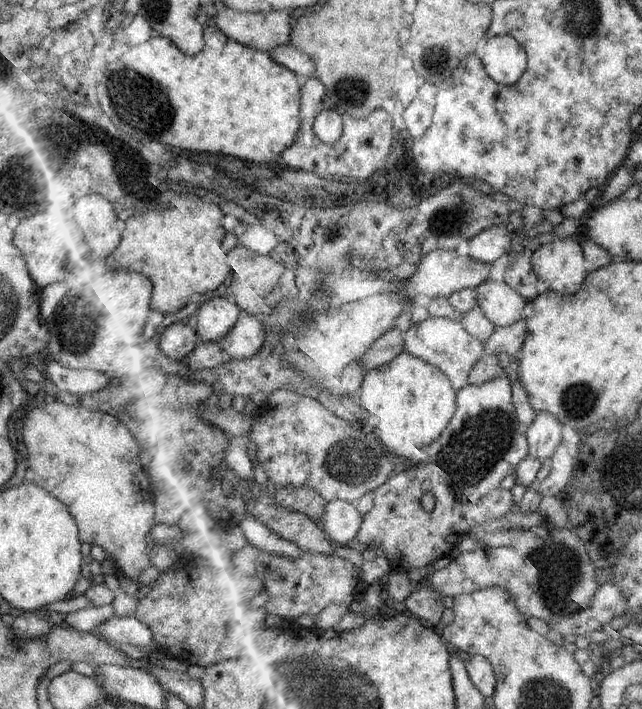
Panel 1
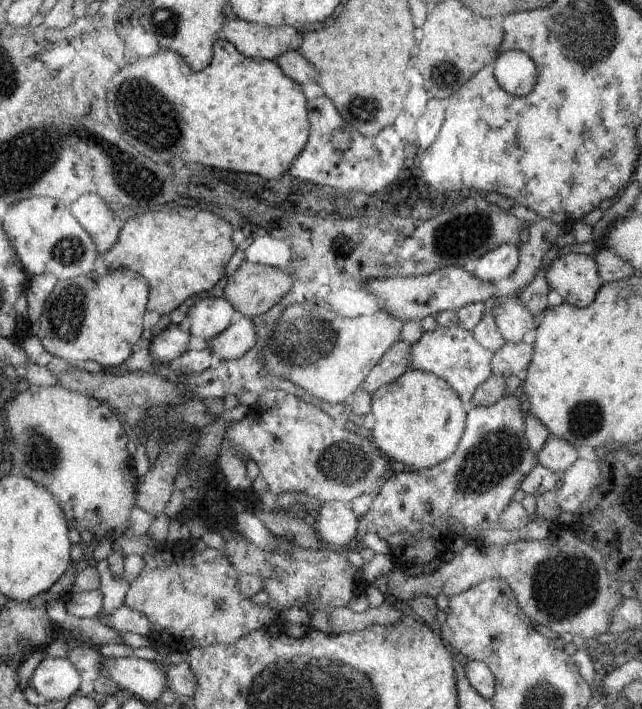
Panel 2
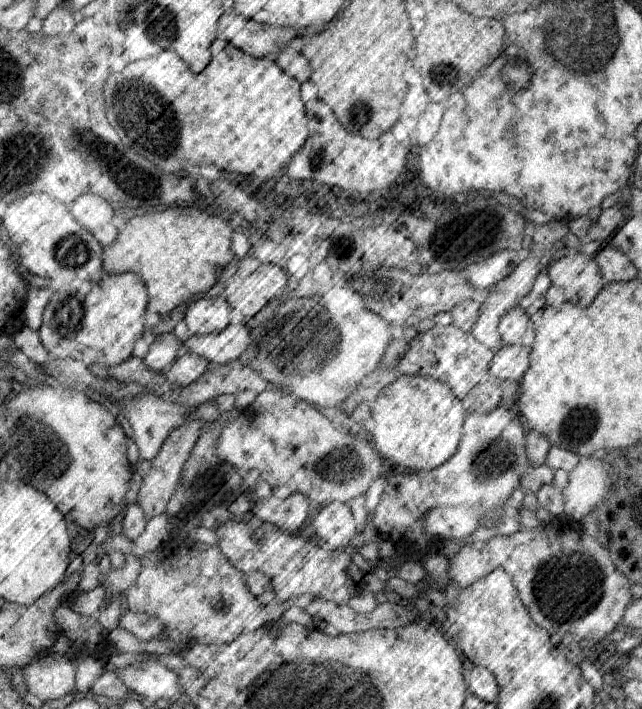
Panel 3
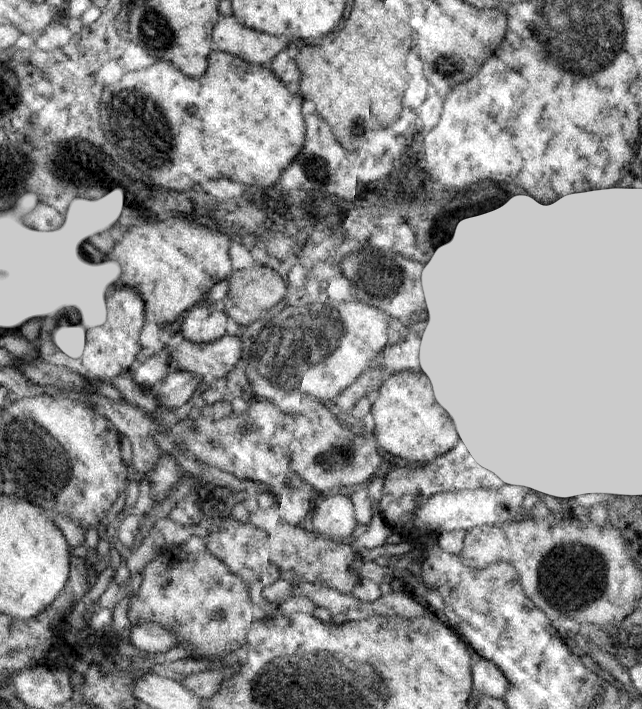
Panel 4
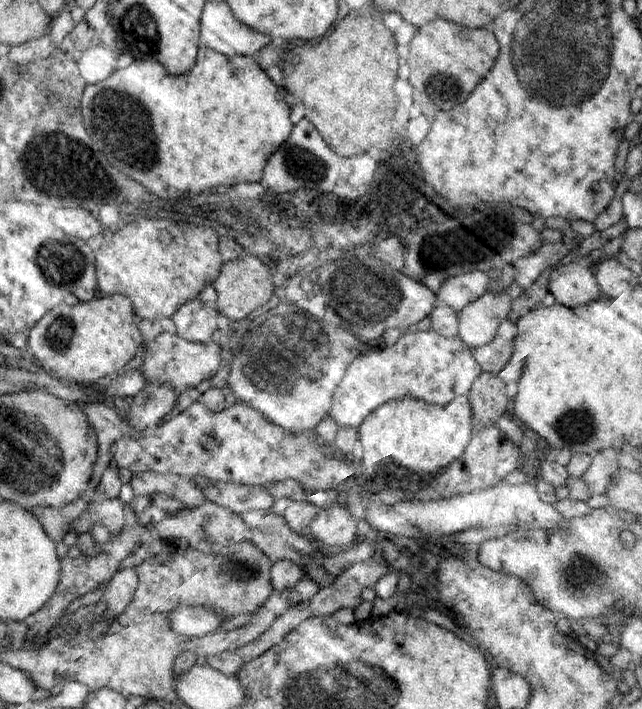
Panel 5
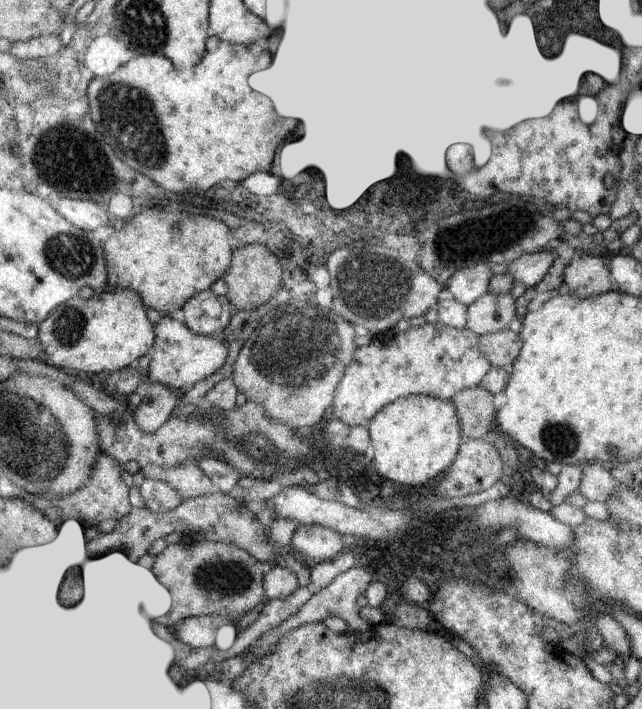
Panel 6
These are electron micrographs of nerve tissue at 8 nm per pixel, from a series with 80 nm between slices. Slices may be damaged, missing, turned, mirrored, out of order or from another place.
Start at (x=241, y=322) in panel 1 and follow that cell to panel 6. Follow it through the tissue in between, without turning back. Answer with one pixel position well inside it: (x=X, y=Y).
(x=181, y=358)

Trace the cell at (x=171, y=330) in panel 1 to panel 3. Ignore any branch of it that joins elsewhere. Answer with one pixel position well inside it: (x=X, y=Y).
(x=165, y=350)

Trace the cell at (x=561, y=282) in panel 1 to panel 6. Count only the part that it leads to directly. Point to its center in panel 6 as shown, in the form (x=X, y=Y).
(x=588, y=276)

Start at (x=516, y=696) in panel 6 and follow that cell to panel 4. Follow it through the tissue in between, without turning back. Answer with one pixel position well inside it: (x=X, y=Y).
(x=487, y=678)

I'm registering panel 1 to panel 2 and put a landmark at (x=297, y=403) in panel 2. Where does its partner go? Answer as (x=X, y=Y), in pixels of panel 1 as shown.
(x=301, y=403)

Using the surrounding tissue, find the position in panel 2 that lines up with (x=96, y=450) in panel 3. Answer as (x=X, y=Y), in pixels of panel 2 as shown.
(x=96, y=450)

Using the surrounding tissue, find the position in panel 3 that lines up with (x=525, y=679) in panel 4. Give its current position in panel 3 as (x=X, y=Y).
(x=523, y=689)

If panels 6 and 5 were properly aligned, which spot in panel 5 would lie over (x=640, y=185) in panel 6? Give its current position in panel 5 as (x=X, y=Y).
(x=629, y=193)

